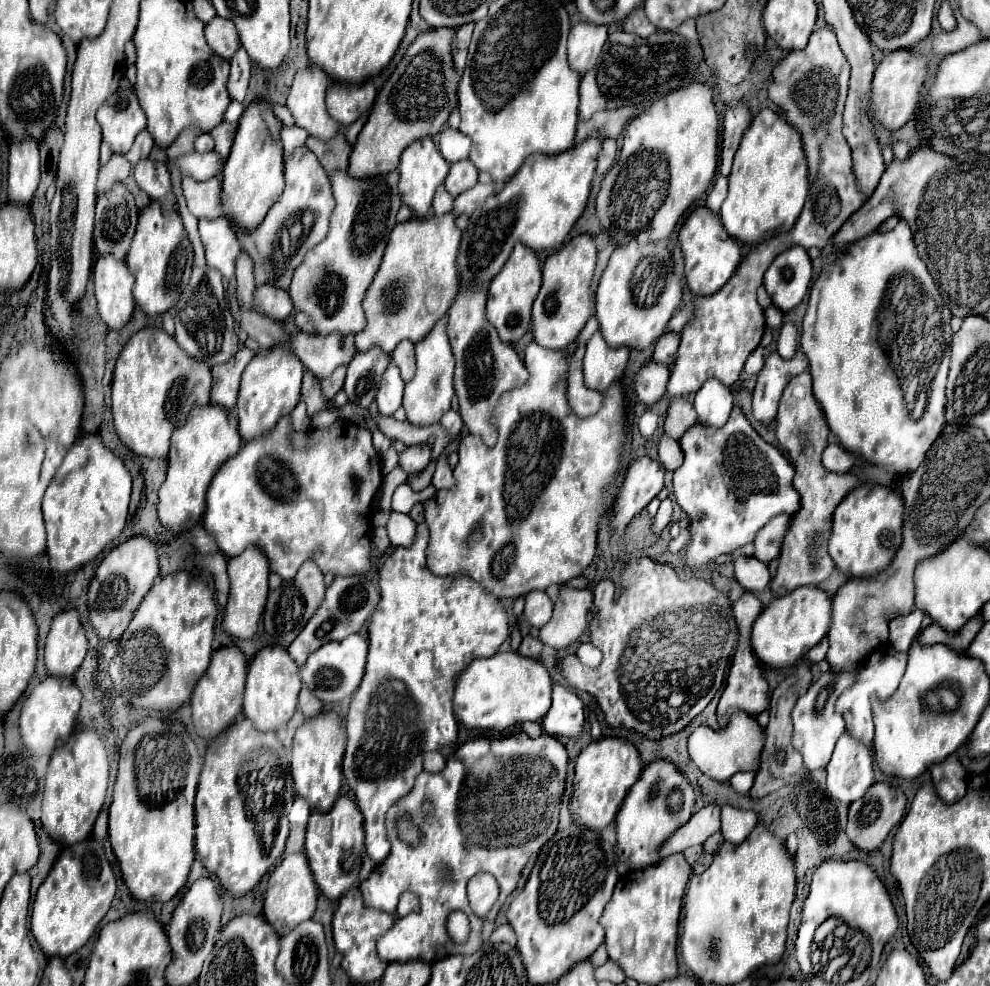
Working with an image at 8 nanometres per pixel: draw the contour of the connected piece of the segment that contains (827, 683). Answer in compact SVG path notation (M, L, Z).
M830 669L830 671L822 673L808 687L808 691L802 697L798 697L794 711L792 711L792 721L794 721L792 745L796 751L802 753L806 769L814 771L814 769L826 767L826 763L830 761L830 755L834 751L834 743L846 731L842 715L834 711L834 703L842 695L842 691L846 691L854 681L856 681L856 669L844 669L844 671L832 671Z

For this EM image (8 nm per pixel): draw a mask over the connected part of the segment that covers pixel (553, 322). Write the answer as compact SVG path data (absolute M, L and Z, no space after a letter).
M578 235L550 255L542 267L542 289L532 307L532 335L544 349L566 349L576 341L592 317L594 295L590 291L596 267L596 243L590 235Z

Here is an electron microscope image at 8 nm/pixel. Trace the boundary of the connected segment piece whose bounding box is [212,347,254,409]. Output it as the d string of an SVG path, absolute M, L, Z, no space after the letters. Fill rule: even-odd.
M240 349L228 365L216 365L212 369L214 377L214 387L212 387L212 403L222 405L226 409L232 409L236 405L236 395L238 395L238 385L240 385L240 375L248 361L254 357L254 351L250 349Z

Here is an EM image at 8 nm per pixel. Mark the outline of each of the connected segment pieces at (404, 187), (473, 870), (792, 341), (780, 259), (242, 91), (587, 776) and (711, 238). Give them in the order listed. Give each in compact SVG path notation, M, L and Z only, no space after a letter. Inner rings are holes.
M426 137L426 139L420 139L420 141L414 141L410 147L404 149L402 157L400 157L400 183L398 183L398 191L400 191L400 197L402 197L402 203L406 207L412 209L412 213L422 219L428 215L430 211L430 203L432 203L432 197L436 193L436 189L444 183L446 175L448 175L448 169L450 165L442 159L440 151L434 147L432 139Z
M520 731L504 739L470 739L448 757L446 767L440 773L418 775L414 789L406 797L402 797L386 815L388 839L392 845L388 859L382 865L378 865L366 881L360 883L366 907L374 907L390 915L396 913L396 905L404 893L414 893L418 897L420 909L408 913L406 917L396 919L396 925L378 939L378 955L382 961L392 963L422 959L426 963L434 963L446 955L470 955L482 947L480 933L484 921L476 917L468 907L466 883L478 873L490 873L496 877L500 885L500 897L490 909L488 919L492 921L498 909L504 905L506 897L516 889L520 873L528 863L530 855L538 853L540 847L556 833L558 811L566 787L566 763L568 763L566 747L556 737L542 733L538 739L530 739ZM426 799L432 801L434 805L430 819L424 819L420 811L420 803ZM400 815L408 815L410 821L416 823L416 827L420 829L422 839L418 845L410 845L400 839L396 825ZM452 911L462 911L470 919L470 937L464 945L458 945L448 937L446 919Z
M784 323L782 331L780 331L780 337L778 337L778 343L776 343L776 351L782 359L790 359L790 357L794 357L796 349L798 349L796 327L792 323Z
M802 247L782 251L764 275L766 293L780 311L794 309L806 295L812 281L812 263Z
M240 47L236 51L234 59L230 59L230 79L228 79L228 95L232 101L244 101L250 81L250 57L246 55L246 49Z
M606 737L592 741L576 759L576 789L570 801L570 813L578 825L590 827L592 831L602 831L614 821L628 789L638 781L642 773L642 759L638 749L618 737Z
M696 207L692 213L686 217L684 225L678 231L678 241L682 245L684 253L684 273L686 273L686 283L694 295L714 295L720 291L728 279L734 275L742 253L740 245L736 239L732 239L726 229L722 227L722 221L716 213L712 213L708 207Z

